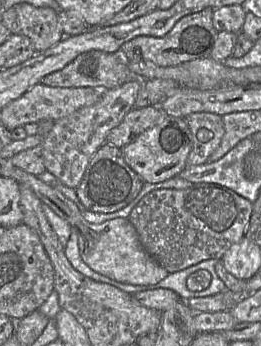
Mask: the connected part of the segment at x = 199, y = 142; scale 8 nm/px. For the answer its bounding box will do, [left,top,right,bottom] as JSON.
[185,112,224,166]

